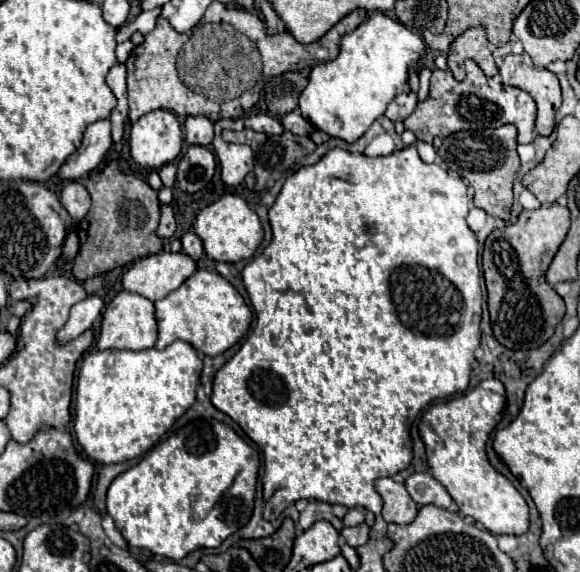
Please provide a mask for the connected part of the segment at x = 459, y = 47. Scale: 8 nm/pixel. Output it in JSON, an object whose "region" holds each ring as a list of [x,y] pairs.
{"region":[[[485,27],[467,29],[451,43],[451,49],[447,53],[447,67],[457,81],[465,79],[465,59],[473,59],[487,77],[493,77],[497,73],[497,65],[485,37]]]}

